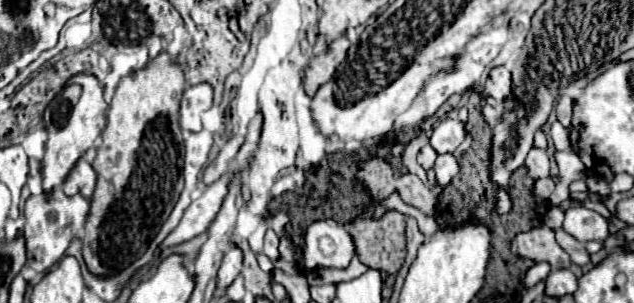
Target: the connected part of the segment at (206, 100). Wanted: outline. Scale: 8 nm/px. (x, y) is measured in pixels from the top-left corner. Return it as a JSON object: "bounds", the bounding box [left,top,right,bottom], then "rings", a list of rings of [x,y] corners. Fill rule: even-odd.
{"bounds":[179,83,213,131],"rings":[[[207,83],[187,87],[181,99],[179,121],[183,131],[201,131],[201,113],[205,113],[213,103],[213,89]]]}

